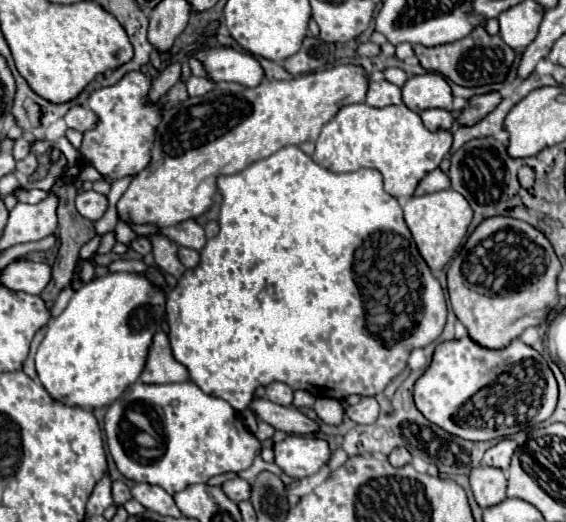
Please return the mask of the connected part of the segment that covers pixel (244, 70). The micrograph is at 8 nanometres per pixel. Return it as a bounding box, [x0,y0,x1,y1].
[196,48,264,88]

